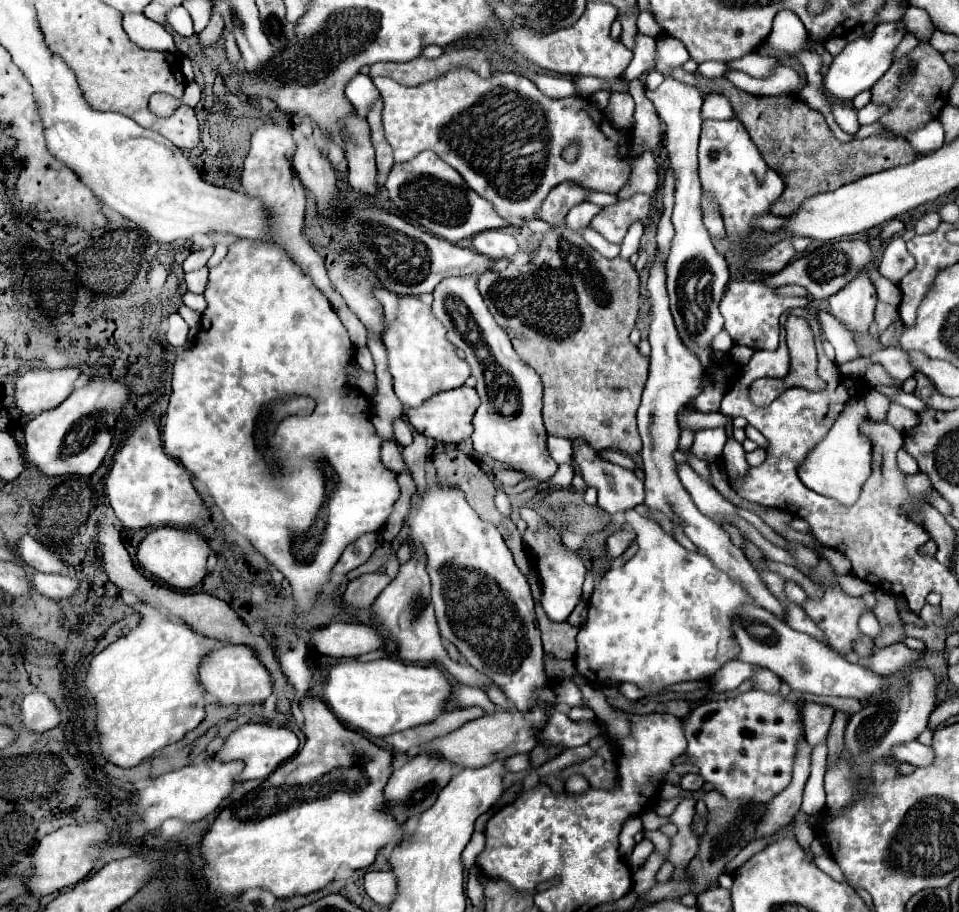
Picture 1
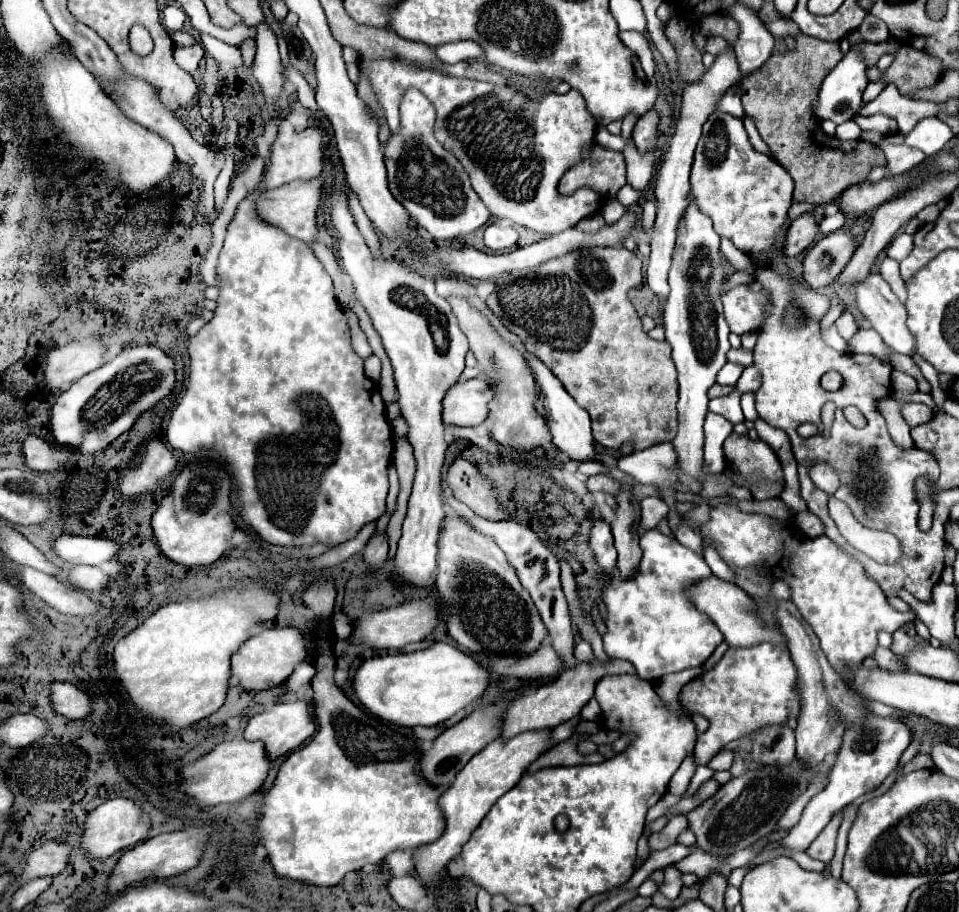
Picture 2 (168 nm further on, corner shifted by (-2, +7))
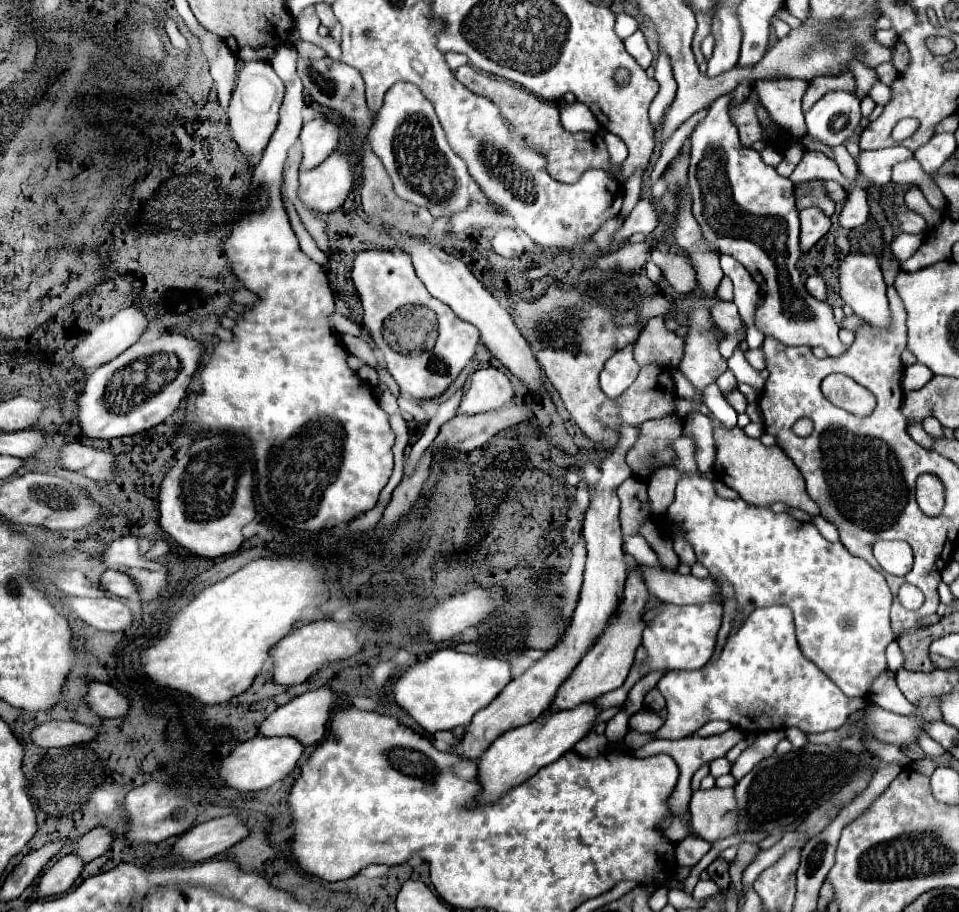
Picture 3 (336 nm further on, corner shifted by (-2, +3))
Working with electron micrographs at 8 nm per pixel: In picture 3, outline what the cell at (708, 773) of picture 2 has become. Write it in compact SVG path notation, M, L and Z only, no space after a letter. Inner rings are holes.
M718 758L710 763L710 774L718 778L722 775L730 773L732 764L725 758Z

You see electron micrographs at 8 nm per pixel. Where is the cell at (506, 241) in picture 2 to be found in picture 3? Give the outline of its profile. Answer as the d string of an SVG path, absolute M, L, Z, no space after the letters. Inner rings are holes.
M503 229L493 237L493 251L501 257L519 257L525 251L525 243L523 239L511 231L511 229Z

